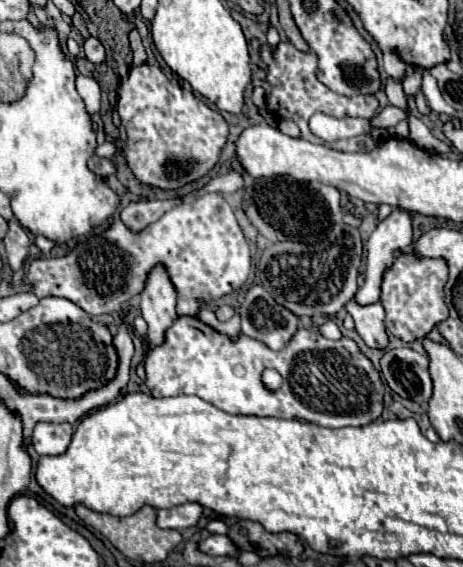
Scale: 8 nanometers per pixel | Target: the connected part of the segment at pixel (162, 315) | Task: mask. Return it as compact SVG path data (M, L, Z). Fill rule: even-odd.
M162 265L154 267L148 275L146 287L140 295L142 317L148 323L148 343L162 345L164 333L170 329L176 315L176 289Z

